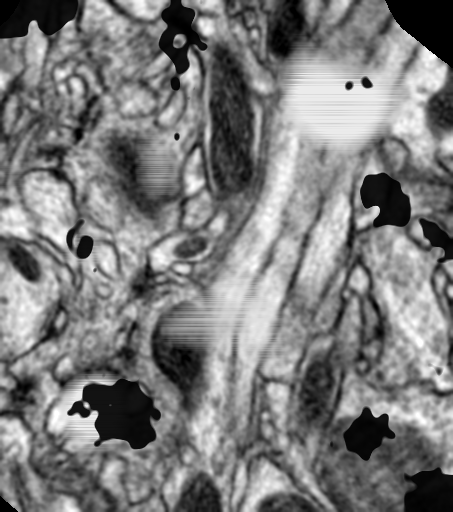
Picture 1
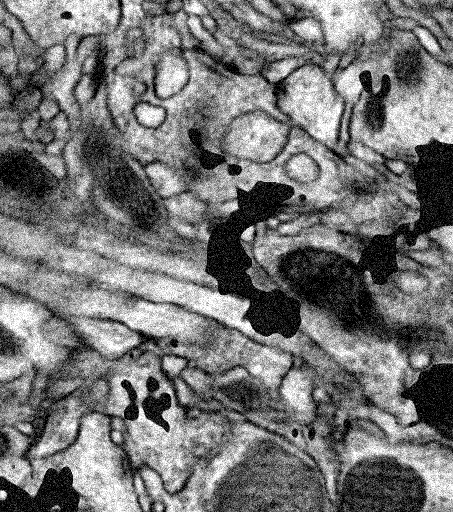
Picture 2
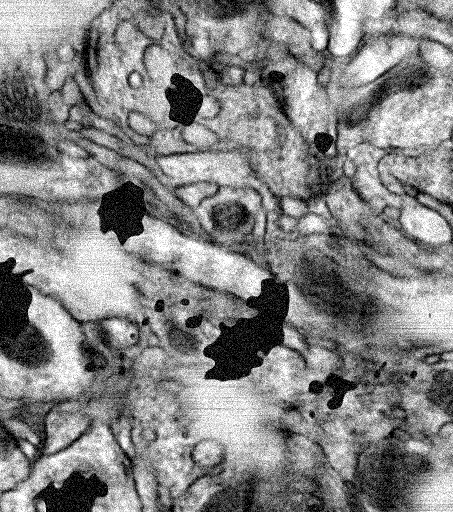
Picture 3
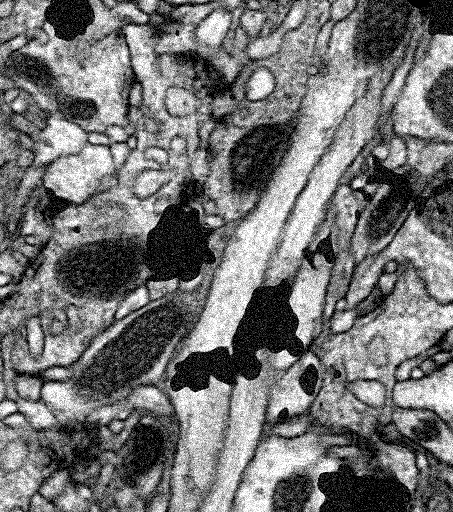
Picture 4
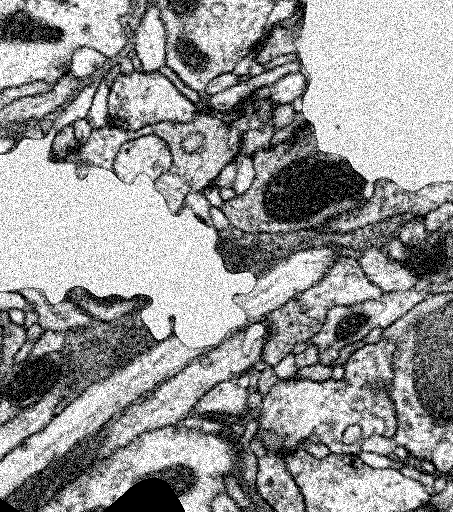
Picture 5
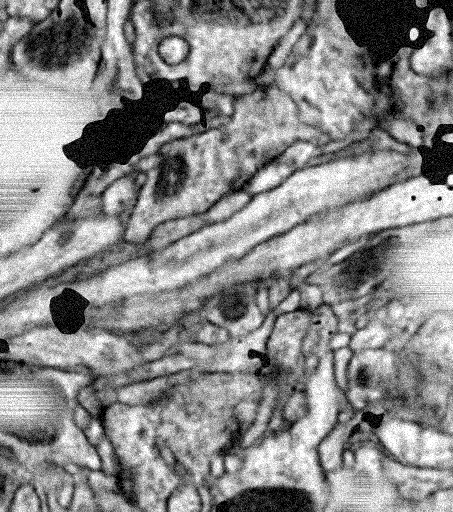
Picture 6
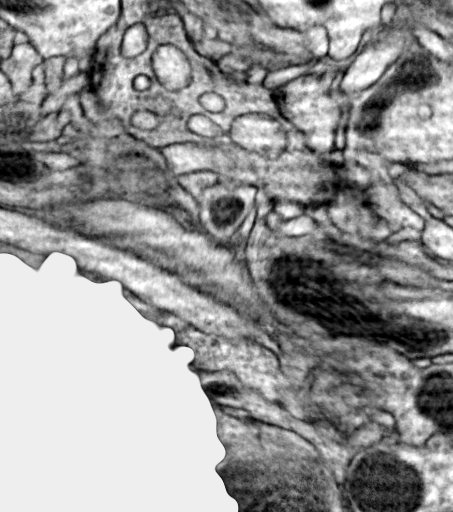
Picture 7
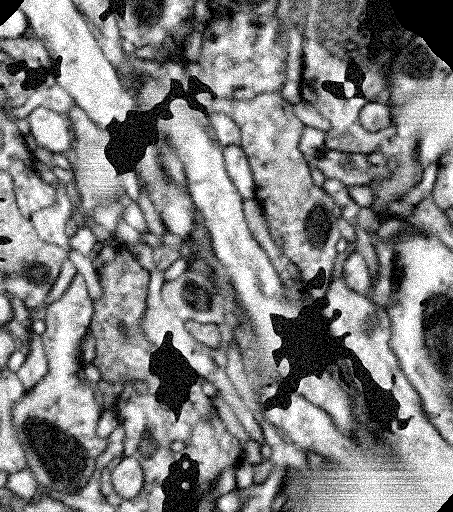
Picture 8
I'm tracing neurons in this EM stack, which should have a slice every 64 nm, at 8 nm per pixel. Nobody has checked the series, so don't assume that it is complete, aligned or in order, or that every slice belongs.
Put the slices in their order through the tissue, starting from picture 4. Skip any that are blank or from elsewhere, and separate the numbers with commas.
4, 1, 2, 5, 7, 3, 8, 6

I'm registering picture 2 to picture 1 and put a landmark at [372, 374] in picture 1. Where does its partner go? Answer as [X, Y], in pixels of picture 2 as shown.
[215, 428]

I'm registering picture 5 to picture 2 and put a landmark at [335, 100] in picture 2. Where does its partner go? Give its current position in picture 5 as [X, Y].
[157, 80]

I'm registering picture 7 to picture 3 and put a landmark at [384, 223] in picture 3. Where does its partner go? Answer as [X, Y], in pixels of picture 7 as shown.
[403, 241]

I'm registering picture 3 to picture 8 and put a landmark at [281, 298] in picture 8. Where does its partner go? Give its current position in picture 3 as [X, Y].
[165, 264]

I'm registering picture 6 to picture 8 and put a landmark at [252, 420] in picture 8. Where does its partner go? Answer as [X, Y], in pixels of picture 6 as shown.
[110, 377]

